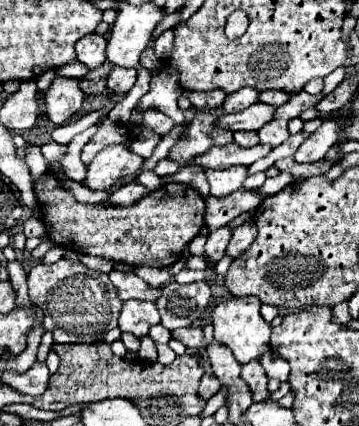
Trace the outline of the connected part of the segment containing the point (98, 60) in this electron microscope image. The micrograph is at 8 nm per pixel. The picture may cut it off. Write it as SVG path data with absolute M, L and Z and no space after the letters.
M99 34L83 36L75 44L77 60L83 62L85 66L89 66L91 70L101 68L105 62L105 48L107 48L107 40L103 36L99 36Z

